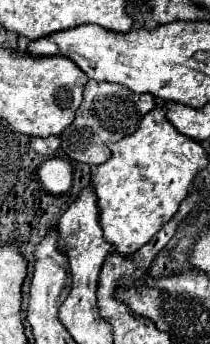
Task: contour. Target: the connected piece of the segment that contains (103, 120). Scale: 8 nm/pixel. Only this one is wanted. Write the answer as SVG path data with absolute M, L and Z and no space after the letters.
M87 81L83 89L83 103L77 109L75 121L59 135L61 149L73 161L87 163L87 165L101 165L111 157L111 151L107 145L131 135L139 127L141 119L151 109L155 109L155 105L157 103L153 95L145 95L145 93L139 95L123 85Z

